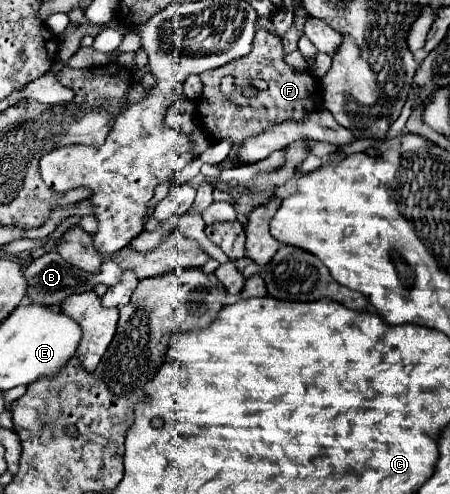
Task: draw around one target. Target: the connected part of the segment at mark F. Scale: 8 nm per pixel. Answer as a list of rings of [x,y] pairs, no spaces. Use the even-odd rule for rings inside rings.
[[[258,28],[256,30],[256,38],[254,38],[254,50],[244,56],[238,58],[234,62],[228,62],[226,66],[220,66],[216,70],[208,70],[202,72],[202,96],[198,100],[198,124],[200,128],[210,136],[210,140],[228,140],[232,138],[232,150],[228,154],[226,160],[222,160],[220,164],[216,164],[218,170],[228,170],[228,168],[240,168],[246,166],[246,162],[238,160],[238,152],[242,148],[242,142],[250,136],[262,134],[262,130],[268,130],[272,126],[282,124],[284,120],[304,120],[308,118],[322,102],[322,88],[316,76],[312,76],[308,70],[294,70],[292,66],[286,64],[286,52],[282,46],[282,38],[266,28]],[[230,74],[236,78],[236,86],[238,86],[238,94],[228,102],[222,98],[218,86],[220,80]],[[254,80],[264,80],[268,86],[266,90],[256,88],[252,82]],[[244,90],[252,90],[254,96],[244,96]]]

